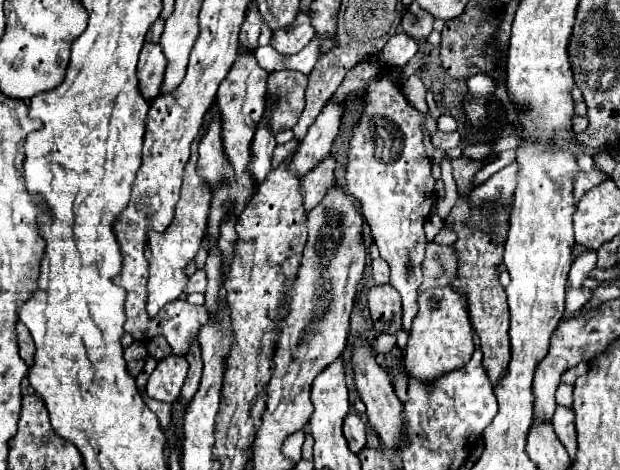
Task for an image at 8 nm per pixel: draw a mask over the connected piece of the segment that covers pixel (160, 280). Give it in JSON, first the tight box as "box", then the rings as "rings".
{"box":[146,138,212,316],"rings":[[[196,138],[196,146],[192,146],[192,158],[186,162],[186,168],[184,168],[182,194],[176,204],[172,224],[166,228],[166,232],[148,232],[146,256],[150,262],[150,278],[148,278],[148,314],[150,316],[156,316],[158,310],[164,304],[168,304],[170,300],[180,298],[180,294],[184,292],[186,280],[188,280],[184,274],[184,268],[196,256],[196,252],[200,248],[200,240],[204,238],[204,232],[206,232],[208,204],[210,204],[212,196],[208,196],[208,192],[204,192],[204,184],[200,184],[200,176],[196,176],[198,142],[200,142],[200,138]]]}

